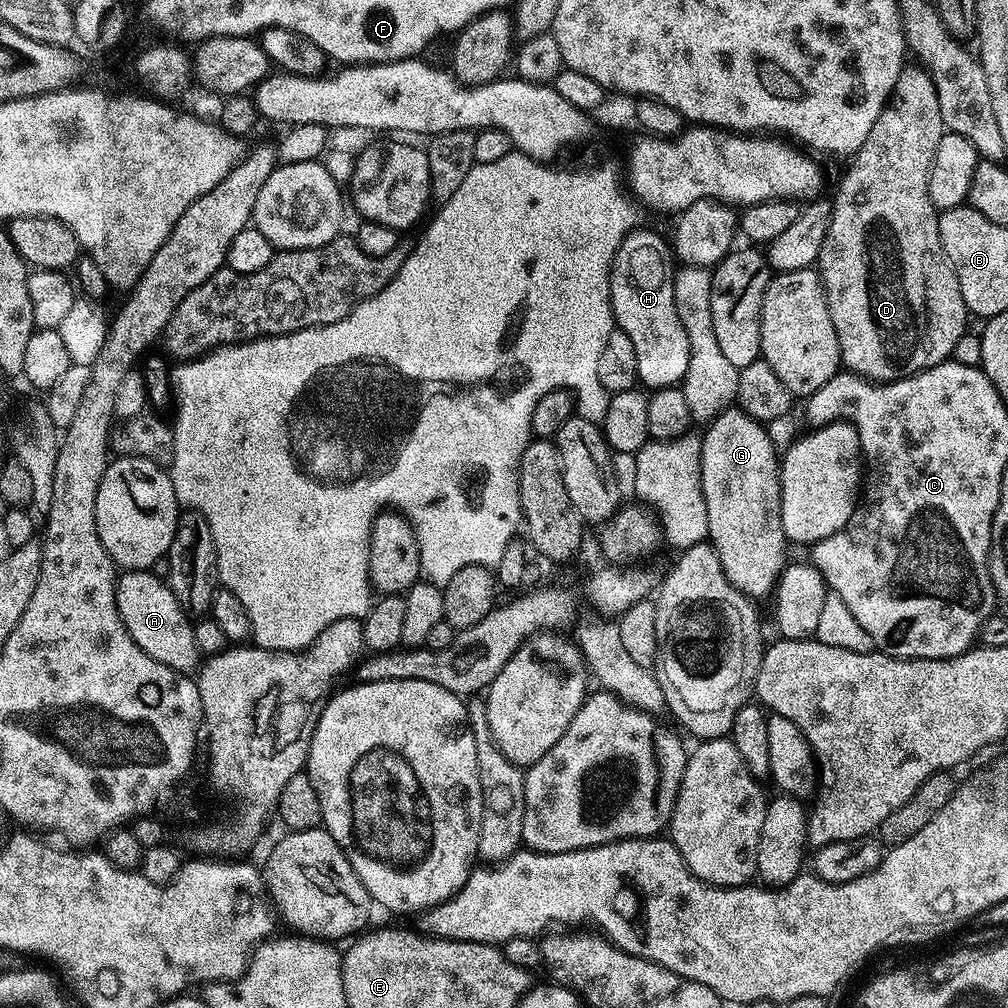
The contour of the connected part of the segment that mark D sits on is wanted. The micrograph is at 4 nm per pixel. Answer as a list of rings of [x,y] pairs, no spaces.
[[[920,66],[905,67],[904,73],[898,78],[898,82],[892,91],[892,97],[888,100],[888,107],[878,114],[878,122],[874,122],[870,134],[866,134],[866,142],[851,157],[848,169],[840,180],[840,189],[832,200],[832,217],[830,218],[830,230],[826,234],[826,242],[820,251],[818,271],[820,280],[824,283],[826,302],[830,306],[830,322],[834,322],[834,330],[838,334],[838,346],[840,347],[840,359],[847,371],[855,372],[857,376],[863,376],[873,382],[887,382],[901,380],[907,376],[913,376],[916,372],[925,372],[927,368],[933,368],[936,364],[943,364],[949,359],[954,350],[954,342],[966,334],[964,328],[970,321],[970,313],[966,302],[962,298],[962,290],[958,286],[958,278],[954,270],[948,264],[942,250],[942,242],[938,234],[938,222],[940,221],[938,210],[930,199],[930,186],[928,175],[934,162],[934,150],[938,150],[938,142],[942,142],[945,134],[945,126],[938,108],[938,96],[935,94],[934,84],[927,72]]]

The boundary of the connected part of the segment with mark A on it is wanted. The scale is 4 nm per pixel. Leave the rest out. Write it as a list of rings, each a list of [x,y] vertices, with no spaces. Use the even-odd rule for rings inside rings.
[[[152,570],[119,573],[116,582],[116,605],[118,614],[134,642],[150,658],[170,666],[175,672],[192,674],[197,671],[202,657],[198,646],[194,646],[193,621],[189,613],[178,602],[171,588]]]

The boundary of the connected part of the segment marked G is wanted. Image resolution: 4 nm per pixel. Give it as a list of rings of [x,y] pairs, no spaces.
[[[736,406],[725,408],[705,428],[700,448],[701,488],[709,519],[707,539],[737,590],[753,598],[767,597],[786,565],[778,448],[776,452],[767,427]]]

